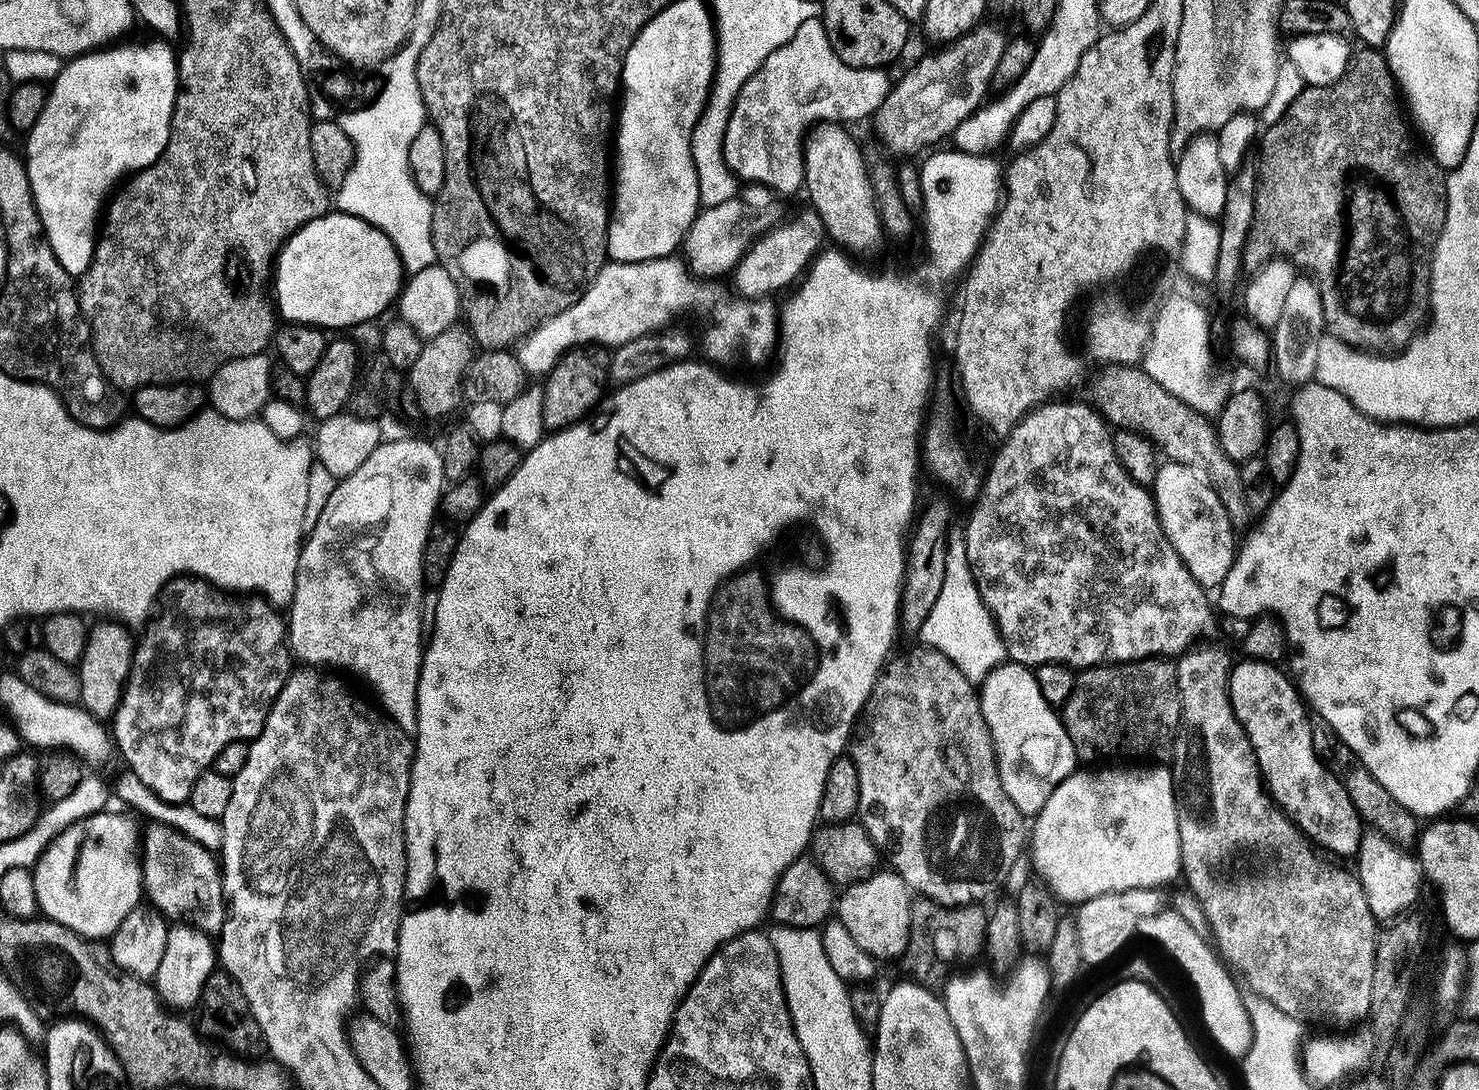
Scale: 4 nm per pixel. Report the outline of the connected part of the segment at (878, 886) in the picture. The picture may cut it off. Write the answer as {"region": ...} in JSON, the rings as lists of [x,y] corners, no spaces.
{"region":[[[873,871],[867,878],[849,883],[845,887],[848,889],[839,893],[838,918],[850,932],[850,938],[854,938],[854,942],[858,942],[858,946],[866,950],[866,954],[876,957],[880,962],[895,961],[907,950],[907,940],[910,938],[910,889],[897,872],[880,871]]]}

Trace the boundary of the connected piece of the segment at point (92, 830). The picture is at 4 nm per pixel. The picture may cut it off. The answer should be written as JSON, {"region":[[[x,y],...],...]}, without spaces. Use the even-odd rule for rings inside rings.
{"region":[[[110,811],[96,812],[70,825],[48,845],[31,869],[37,909],[47,919],[97,942],[112,937],[122,918],[134,911],[142,900],[142,864],[137,853],[136,856],[132,853],[138,848],[138,828],[136,832],[134,821]]]}

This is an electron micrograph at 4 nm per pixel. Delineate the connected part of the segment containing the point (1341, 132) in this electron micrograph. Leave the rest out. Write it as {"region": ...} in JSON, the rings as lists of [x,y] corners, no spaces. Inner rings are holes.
{"region":[[[1367,46],[1361,47],[1359,51],[1353,55],[1351,63],[1337,81],[1329,85],[1314,85],[1312,87],[1305,86],[1301,93],[1294,98],[1288,109],[1285,110],[1284,115],[1280,118],[1277,124],[1270,125],[1263,129],[1262,135],[1259,137],[1258,146],[1260,144],[1260,161],[1255,161],[1254,167],[1256,170],[1256,192],[1255,192],[1255,216],[1252,219],[1251,230],[1248,232],[1247,242],[1244,244],[1244,249],[1241,252],[1241,263],[1243,267],[1250,269],[1250,272],[1257,271],[1262,268],[1264,264],[1270,261],[1281,258],[1289,261],[1297,269],[1302,268],[1310,272],[1316,286],[1320,290],[1321,303],[1326,304],[1330,298],[1333,297],[1333,291],[1330,288],[1328,279],[1332,277],[1334,270],[1333,261],[1338,255],[1338,234],[1336,224],[1340,224],[1339,220],[1339,203],[1340,203],[1340,176],[1344,176],[1344,168],[1352,168],[1352,164],[1368,164],[1368,168],[1375,168],[1384,176],[1384,180],[1392,180],[1392,184],[1396,184],[1397,195],[1400,195],[1400,208],[1404,208],[1404,216],[1412,219],[1408,224],[1408,228],[1412,230],[1412,236],[1416,236],[1419,227],[1423,224],[1429,224],[1429,229],[1439,230],[1446,222],[1446,206],[1448,205],[1448,195],[1446,194],[1446,176],[1439,164],[1432,159],[1427,151],[1416,149],[1414,141],[1408,137],[1409,121],[1403,120],[1400,117],[1400,104],[1398,99],[1398,85],[1393,77],[1392,71],[1388,68],[1388,58],[1383,51]]]}

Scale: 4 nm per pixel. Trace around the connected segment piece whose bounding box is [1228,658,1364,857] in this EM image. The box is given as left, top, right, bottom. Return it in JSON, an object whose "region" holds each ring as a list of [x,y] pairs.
{"region":[[[1244,658],[1228,674],[1228,697],[1248,735],[1268,795],[1307,839],[1309,836],[1317,840],[1336,856],[1355,857],[1364,833],[1358,810],[1350,802],[1350,794],[1346,794],[1342,782],[1338,782],[1314,750],[1312,725],[1309,717],[1304,717],[1306,705],[1295,683],[1274,665],[1266,660]]]}

